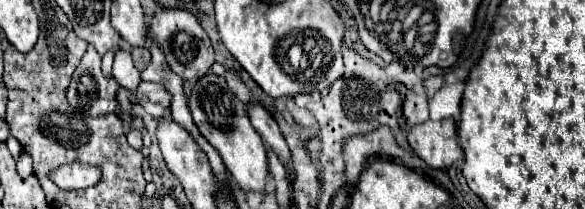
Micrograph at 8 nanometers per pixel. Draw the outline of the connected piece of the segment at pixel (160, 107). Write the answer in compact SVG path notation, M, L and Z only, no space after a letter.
M142 81L134 91L134 103L158 119L170 107L170 95L162 85Z

